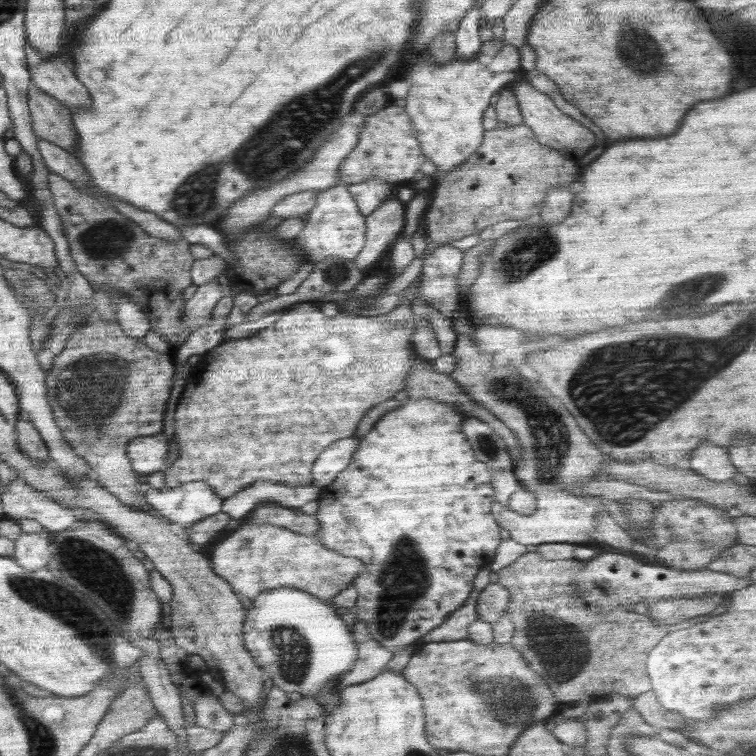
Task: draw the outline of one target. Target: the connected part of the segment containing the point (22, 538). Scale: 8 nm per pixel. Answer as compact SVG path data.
M42 530L38 533L22 533L14 541L14 554L18 565L36 570L45 567L53 554L50 550L52 533Z

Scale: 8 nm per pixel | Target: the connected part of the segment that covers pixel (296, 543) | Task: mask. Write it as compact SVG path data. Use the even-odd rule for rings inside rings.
M242 524L232 536L224 538L210 556L212 570L228 581L233 592L253 601L267 590L294 588L328 602L344 589L354 586L358 574L366 567L360 559L342 554L324 546L316 535L296 534L276 525ZM242 544L242 546L238 546Z

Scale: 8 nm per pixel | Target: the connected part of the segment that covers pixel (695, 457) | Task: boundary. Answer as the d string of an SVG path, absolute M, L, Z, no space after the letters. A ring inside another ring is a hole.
M702 442L690 454L690 469L703 474L712 481L728 481L737 472L728 449L714 442Z

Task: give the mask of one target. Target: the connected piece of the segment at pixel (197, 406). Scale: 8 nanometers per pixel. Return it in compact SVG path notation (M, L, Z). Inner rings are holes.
M302 303L290 308L282 314L280 320L276 320L274 324L264 330L259 330L253 337L228 340L228 342L222 342L212 350L205 352L200 358L200 362L190 369L187 381L181 388L182 393L174 402L174 428L175 438L178 440L178 459L169 467L164 468L166 488L176 488L187 482L202 481L210 484L212 491L224 500L234 496L236 492L240 492L242 488L250 486L256 480L286 482L290 486L309 485L313 482L312 466L326 447L340 439L356 434L357 425L360 424L360 420L364 418L370 408L377 406L384 400L390 400L394 394L404 391L408 372L412 368L410 364L418 355L412 344L414 330L416 330L416 319L394 325L386 323L386 317L383 316L356 316L340 312L340 314L328 318L318 308L312 308L312 306Z

